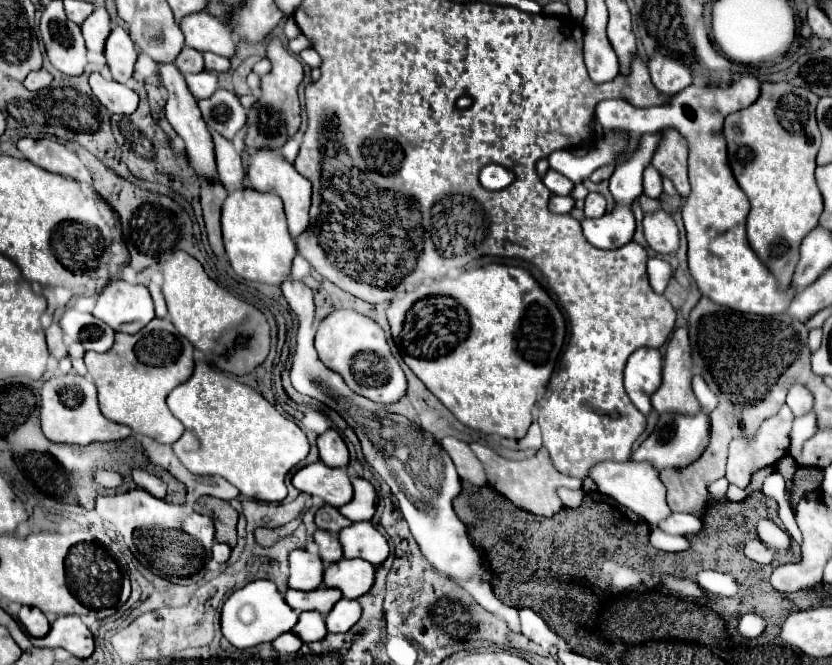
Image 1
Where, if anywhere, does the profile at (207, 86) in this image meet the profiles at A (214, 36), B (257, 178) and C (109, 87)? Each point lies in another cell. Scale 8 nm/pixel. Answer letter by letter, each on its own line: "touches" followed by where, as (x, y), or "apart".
A: apart
B: apart
C: apart

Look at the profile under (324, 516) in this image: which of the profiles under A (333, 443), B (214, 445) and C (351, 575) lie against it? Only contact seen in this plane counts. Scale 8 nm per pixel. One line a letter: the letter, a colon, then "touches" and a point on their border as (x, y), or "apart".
A: apart
B: apart
C: apart

